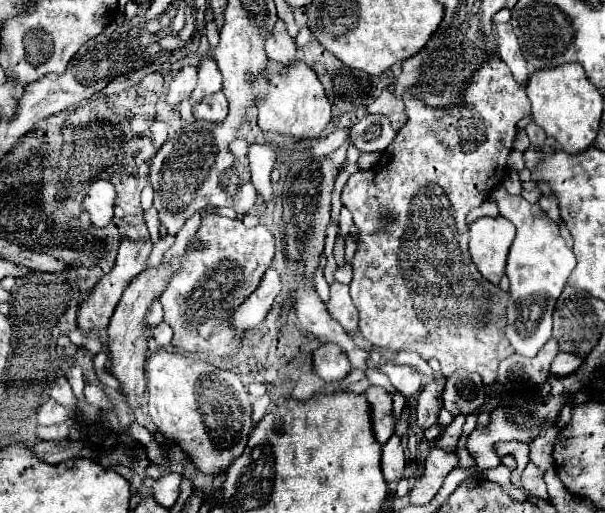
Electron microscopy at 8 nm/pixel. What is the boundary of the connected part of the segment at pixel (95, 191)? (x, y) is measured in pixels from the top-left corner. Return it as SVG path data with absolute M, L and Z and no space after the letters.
M97 180L89 186L89 192L83 200L83 208L89 212L91 222L95 226L107 226L113 218L117 190L115 184L109 180Z

